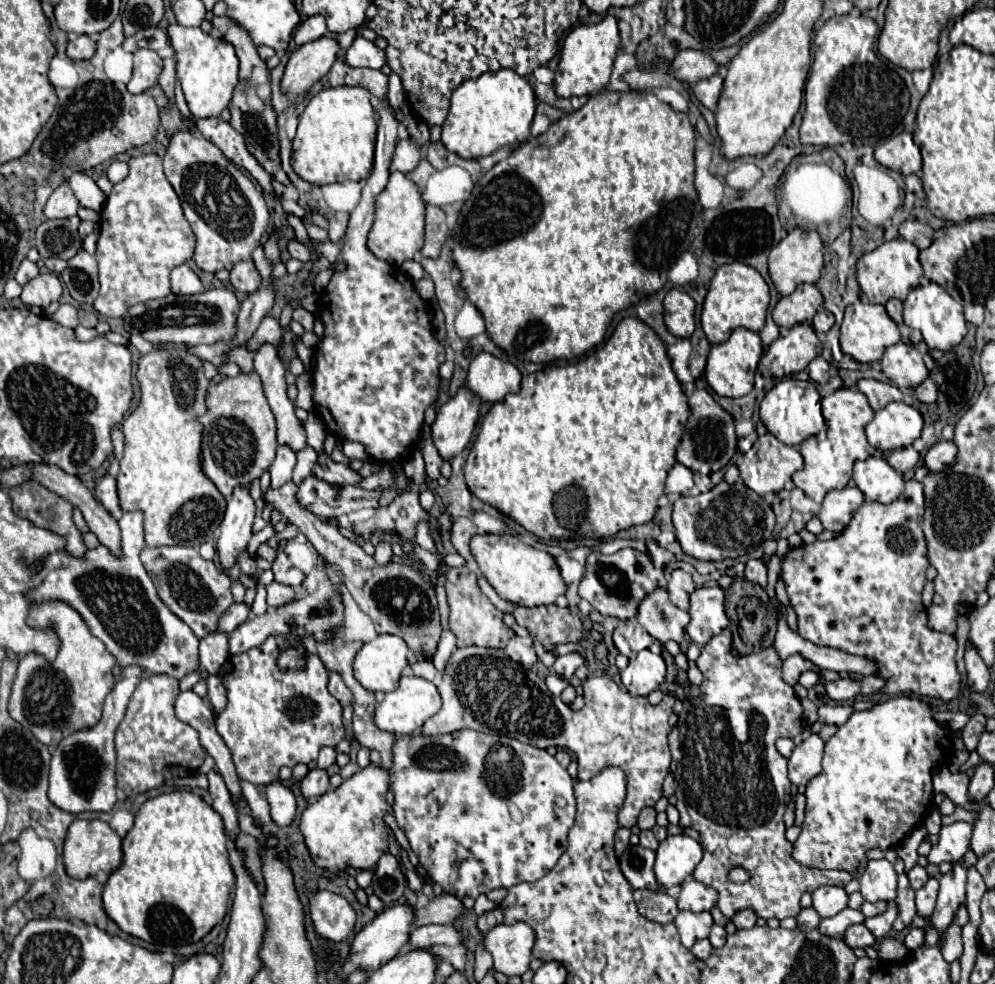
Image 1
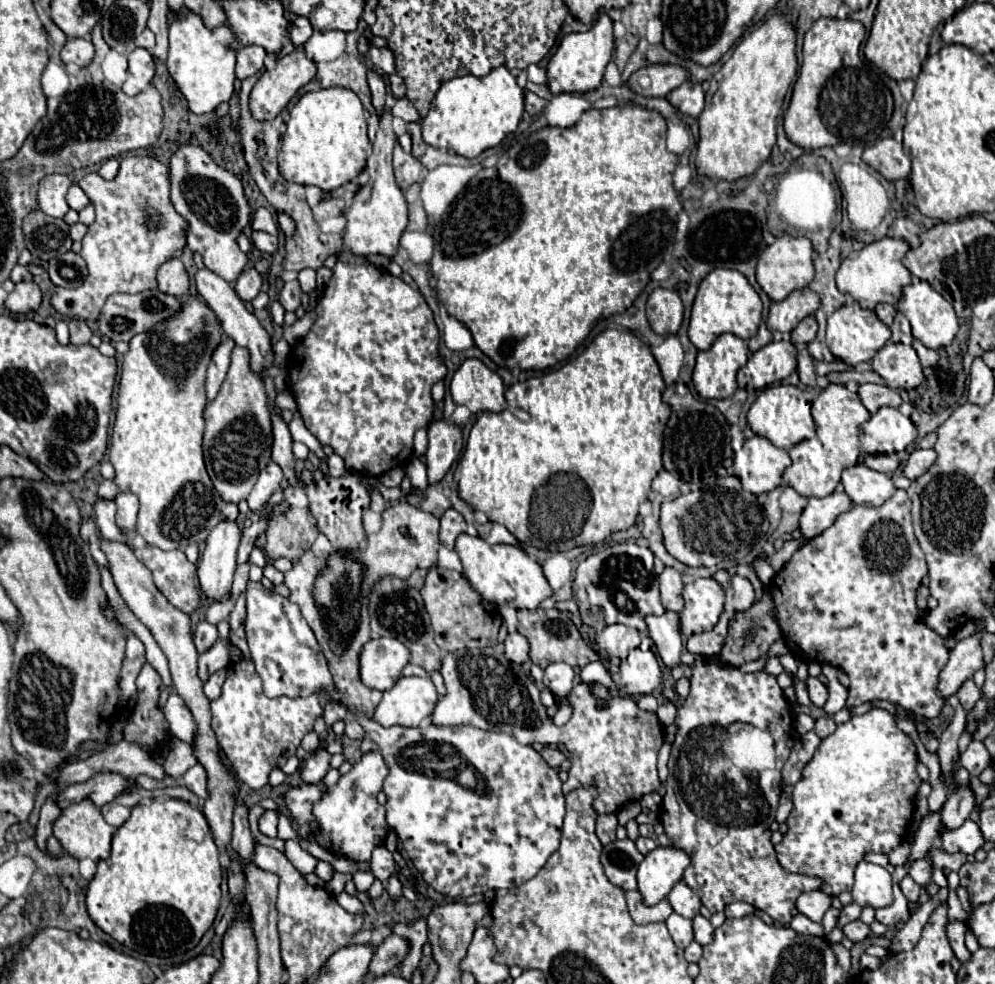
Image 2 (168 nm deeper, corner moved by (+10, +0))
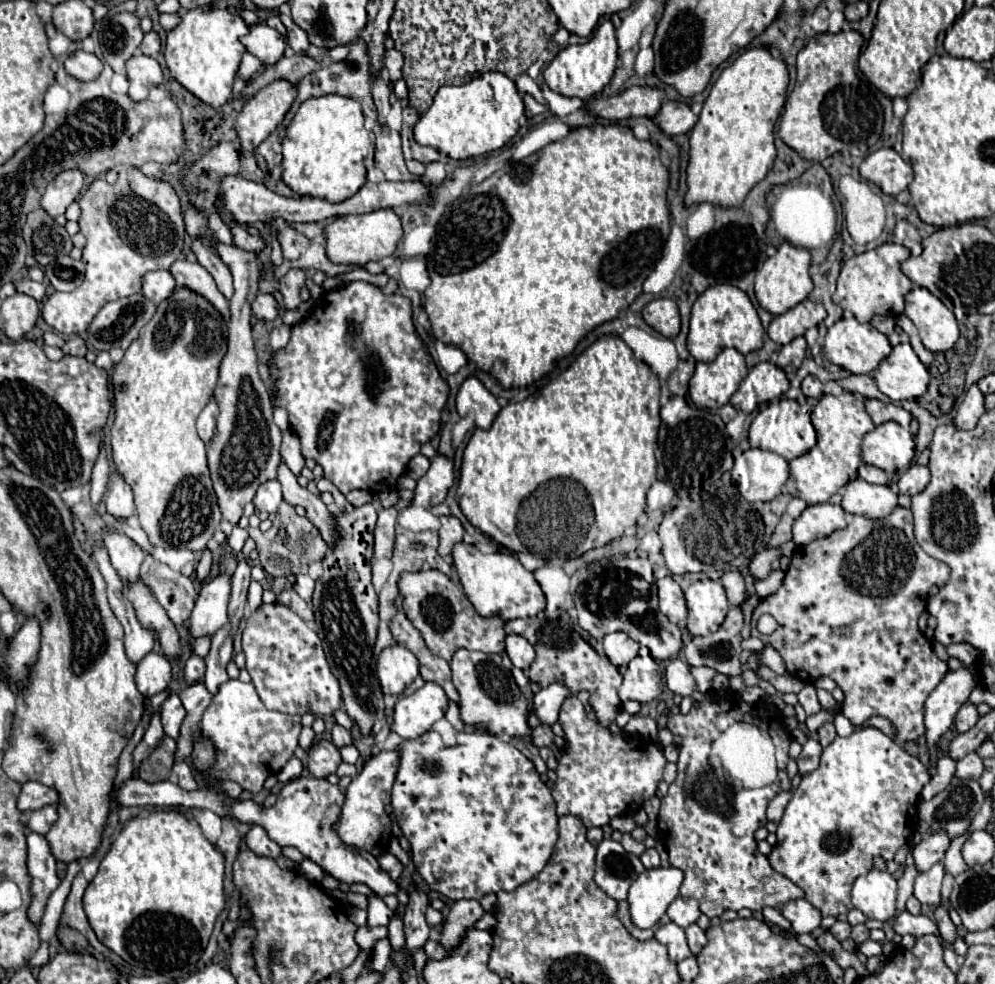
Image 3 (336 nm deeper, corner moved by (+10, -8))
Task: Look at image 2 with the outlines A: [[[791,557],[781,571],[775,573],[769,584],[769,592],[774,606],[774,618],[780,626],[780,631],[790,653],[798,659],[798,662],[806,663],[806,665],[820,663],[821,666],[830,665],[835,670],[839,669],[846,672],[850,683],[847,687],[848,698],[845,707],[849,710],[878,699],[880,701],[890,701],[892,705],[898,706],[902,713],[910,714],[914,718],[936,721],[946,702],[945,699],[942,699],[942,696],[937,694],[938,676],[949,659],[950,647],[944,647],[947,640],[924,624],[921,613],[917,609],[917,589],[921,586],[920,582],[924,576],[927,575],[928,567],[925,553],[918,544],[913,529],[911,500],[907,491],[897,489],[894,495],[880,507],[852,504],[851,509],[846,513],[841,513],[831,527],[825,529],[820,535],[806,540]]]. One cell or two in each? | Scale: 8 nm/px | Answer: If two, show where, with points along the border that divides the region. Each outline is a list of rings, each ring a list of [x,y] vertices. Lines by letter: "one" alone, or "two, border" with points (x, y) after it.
A: one

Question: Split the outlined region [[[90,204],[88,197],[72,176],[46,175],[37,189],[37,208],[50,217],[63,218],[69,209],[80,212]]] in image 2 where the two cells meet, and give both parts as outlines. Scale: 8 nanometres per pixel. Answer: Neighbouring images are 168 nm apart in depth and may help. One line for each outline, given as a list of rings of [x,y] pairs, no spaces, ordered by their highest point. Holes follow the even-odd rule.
[[[66,174],[46,175],[37,189],[37,208],[50,217],[63,218],[70,209],[66,194],[74,181],[74,177]]]
[[[76,180],[68,189],[66,194],[66,202],[68,203],[68,206],[70,206],[70,209],[74,209],[74,211],[77,212],[82,211],[82,209],[90,204],[88,197],[86,197],[86,194],[82,191],[82,188],[77,185]]]

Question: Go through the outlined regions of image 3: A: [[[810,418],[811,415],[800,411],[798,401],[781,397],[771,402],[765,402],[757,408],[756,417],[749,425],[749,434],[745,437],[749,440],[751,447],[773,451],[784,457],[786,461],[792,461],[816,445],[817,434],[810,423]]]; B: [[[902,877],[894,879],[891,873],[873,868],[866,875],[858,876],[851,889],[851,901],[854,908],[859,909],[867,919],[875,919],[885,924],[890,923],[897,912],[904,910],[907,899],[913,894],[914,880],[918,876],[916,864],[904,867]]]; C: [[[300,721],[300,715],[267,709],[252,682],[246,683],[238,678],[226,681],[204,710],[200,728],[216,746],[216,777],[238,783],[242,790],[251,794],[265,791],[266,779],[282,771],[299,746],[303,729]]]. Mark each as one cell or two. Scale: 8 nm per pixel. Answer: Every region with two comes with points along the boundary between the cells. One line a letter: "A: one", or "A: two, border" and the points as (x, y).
A: one
B: two, border (897, 881), (896, 896), (897, 911)
C: one

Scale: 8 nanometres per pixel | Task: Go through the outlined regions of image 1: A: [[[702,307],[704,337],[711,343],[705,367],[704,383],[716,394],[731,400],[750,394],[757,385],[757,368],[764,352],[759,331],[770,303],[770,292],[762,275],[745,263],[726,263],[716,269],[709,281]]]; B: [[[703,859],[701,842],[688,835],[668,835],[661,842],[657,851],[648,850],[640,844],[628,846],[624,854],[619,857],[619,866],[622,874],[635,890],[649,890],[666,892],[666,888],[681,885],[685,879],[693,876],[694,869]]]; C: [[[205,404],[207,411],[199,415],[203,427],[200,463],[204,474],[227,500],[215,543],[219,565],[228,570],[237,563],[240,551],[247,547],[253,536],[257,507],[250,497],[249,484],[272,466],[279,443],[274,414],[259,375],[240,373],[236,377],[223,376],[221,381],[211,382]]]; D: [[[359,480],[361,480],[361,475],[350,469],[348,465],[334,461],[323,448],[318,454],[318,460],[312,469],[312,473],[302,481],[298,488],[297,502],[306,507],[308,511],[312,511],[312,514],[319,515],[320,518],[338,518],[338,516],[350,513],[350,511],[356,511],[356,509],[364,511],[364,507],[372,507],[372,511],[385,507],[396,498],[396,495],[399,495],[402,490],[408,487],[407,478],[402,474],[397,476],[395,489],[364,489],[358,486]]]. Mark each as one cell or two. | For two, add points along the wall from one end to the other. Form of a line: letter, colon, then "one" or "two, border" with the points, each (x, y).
A: two, border (758, 332), (738, 326), (723, 343), (711, 344)
B: two, border (656, 852), (652, 868), (653, 873), (655, 879), (665, 888)
C: two, border (248, 485), (237, 485), (226, 499)
D: two, border (311, 473), (334, 485), (357, 485)

